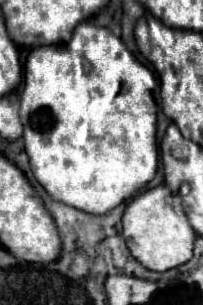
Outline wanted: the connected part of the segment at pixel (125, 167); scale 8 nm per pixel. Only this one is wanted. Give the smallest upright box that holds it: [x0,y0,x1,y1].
[20,21,159,215]

